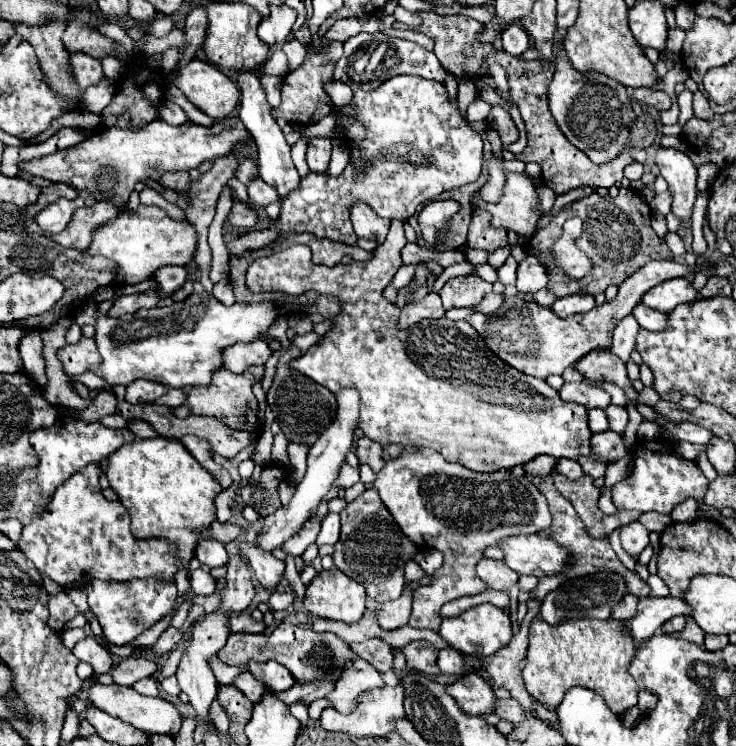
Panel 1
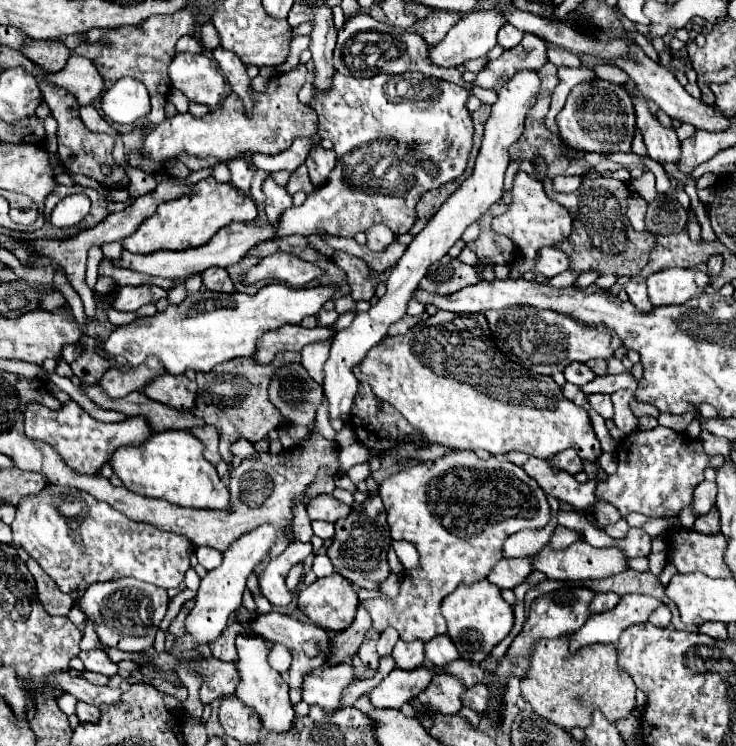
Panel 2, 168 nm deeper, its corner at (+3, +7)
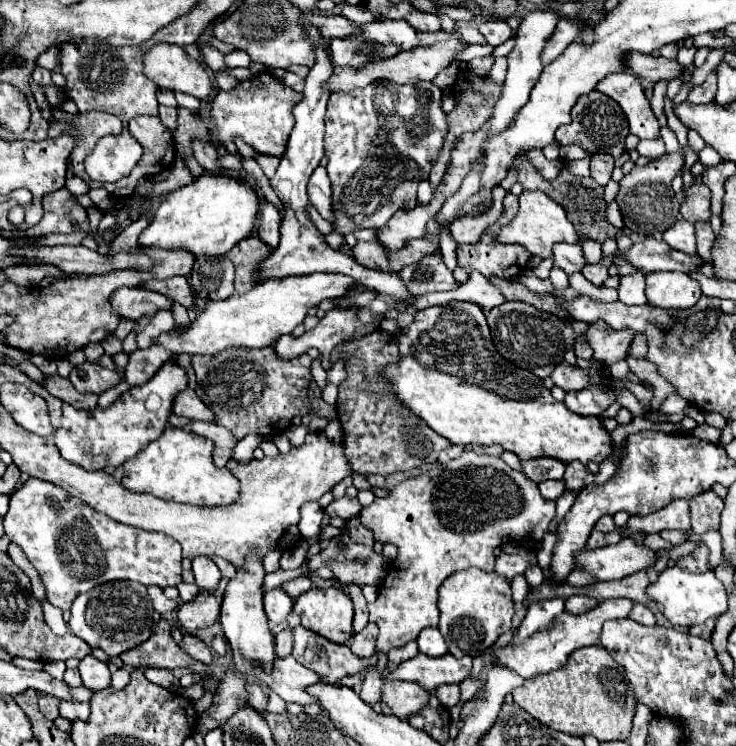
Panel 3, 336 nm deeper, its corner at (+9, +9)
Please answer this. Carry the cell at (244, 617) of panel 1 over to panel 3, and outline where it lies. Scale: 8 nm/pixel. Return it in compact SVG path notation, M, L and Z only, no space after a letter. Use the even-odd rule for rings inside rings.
M302 625L292 629L294 649L292 657L304 667L318 673L324 681L334 683L346 675L356 675L368 667L376 667L378 655L368 659L356 657L348 645L334 645L328 639L316 635L314 631L304 629Z

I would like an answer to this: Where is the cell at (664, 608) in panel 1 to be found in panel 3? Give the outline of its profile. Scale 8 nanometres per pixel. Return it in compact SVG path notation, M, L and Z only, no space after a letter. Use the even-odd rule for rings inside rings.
M608 599L598 603L598 607L582 613L582 615L568 615L562 613L554 619L550 629L538 631L536 635L524 639L518 645L506 645L498 651L494 651L494 663L502 665L502 667L510 667L512 671L516 671L520 677L530 679L542 673L550 673L556 671L560 667L566 665L566 659L572 651L580 649L580 647L588 647L588 645L596 645L598 637L600 637L600 627L604 621L608 619L620 619L620 617L628 617L630 609L632 609L632 601L630 599Z

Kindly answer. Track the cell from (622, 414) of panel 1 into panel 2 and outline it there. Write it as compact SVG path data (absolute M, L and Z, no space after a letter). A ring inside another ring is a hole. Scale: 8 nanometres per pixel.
M596 393L596 395L590 395L588 397L590 405L594 411L598 411L604 419L612 419L614 417L614 407L612 407L612 401L610 401L610 395L602 395L602 393Z

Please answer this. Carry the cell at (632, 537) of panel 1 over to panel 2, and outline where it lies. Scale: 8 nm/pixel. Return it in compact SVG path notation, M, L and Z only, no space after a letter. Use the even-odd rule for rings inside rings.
M620 519L618 523L614 523L614 525L608 525L608 527L606 527L606 533L608 533L610 537L622 539L622 537L626 537L628 529L630 529L630 525L626 523L626 519Z

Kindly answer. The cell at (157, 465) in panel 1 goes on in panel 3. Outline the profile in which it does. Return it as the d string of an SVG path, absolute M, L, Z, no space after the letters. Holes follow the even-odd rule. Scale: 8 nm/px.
M166 427L164 433L146 445L146 449L138 451L134 459L124 463L124 477L122 485L134 493L152 493L154 497L176 501L176 503L190 503L190 505L232 505L238 501L240 487L238 479L226 469L216 467L212 461L214 443L192 433L186 429Z

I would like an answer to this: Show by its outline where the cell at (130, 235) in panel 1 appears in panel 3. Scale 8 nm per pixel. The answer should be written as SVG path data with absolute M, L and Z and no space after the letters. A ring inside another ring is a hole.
M202 175L194 179L190 185L184 185L170 193L164 203L160 203L152 223L142 231L140 243L142 245L158 245L162 249L186 249L192 255L226 255L238 241L246 239L254 231L256 211L258 209L258 195L256 191L244 181L230 175Z

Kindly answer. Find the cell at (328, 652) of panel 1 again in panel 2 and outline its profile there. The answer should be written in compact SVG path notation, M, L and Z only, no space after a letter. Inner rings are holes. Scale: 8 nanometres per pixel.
M238 621L232 623L230 627L226 627L224 635L218 641L210 643L210 649L214 649L214 657L220 659L220 661L234 661L238 657L236 637L242 635L242 633L244 633L244 629L242 629L242 625Z

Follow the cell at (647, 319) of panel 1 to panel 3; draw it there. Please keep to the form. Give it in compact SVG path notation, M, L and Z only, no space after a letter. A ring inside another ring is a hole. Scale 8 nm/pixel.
M636 271L632 275L620 277L618 297L624 305L646 305L648 301L644 295L644 273Z

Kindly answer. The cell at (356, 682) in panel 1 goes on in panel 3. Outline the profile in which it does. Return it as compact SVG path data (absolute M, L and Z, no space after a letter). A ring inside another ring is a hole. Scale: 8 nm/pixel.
M292 655L276 657L272 663L272 671L266 673L264 669L260 669L256 671L256 677L274 693L278 693L286 703L316 703L316 699L306 693L306 687L320 681L320 677L314 671L308 671L308 667L296 663Z

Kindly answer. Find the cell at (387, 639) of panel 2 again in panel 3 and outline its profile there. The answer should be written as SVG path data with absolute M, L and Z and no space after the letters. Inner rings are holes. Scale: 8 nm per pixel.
M378 653L378 667L370 669L368 675L364 675L362 681L362 691L358 693L360 697L364 697L366 703L370 703L370 707L374 707L380 701L380 687L382 687L382 677L380 671L386 667L386 655Z

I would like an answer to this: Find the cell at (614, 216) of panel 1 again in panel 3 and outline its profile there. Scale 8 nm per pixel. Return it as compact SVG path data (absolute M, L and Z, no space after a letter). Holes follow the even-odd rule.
M522 163L518 169L518 183L522 183L526 189L544 191L548 197L556 199L566 209L568 219L572 221L572 225L580 233L582 241L594 239L594 241L602 243L606 237L610 237L610 239L616 237L618 229L612 227L610 223L606 223L606 219L604 219L604 211L606 211L606 201L602 199L604 187L600 187L592 177L576 177L568 171L568 167L562 167L556 179L546 181L546 179L542 179L542 175L538 171L534 171L534 167L530 163Z

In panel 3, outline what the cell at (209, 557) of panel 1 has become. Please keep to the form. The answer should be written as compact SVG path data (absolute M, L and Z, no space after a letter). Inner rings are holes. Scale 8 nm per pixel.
M196 557L192 561L192 571L194 571L194 577L196 577L196 585L202 589L202 591L214 591L220 583L220 571L218 567L212 563L210 557Z

